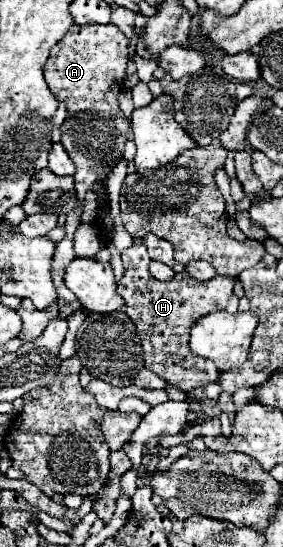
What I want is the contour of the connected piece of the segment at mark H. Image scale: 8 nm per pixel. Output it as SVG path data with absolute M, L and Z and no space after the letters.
M134 244L132 248L122 252L122 262L124 262L124 278L118 284L118 294L124 298L126 302L126 314L130 316L130 320L136 324L136 330L142 338L142 346L144 346L144 366L150 368L152 372L156 372L160 378L164 378L168 384L178 386L182 392L188 392L192 388L198 386L206 386L210 382L218 380L218 368L214 366L214 362L192 354L192 350L188 348L188 334L186 332L190 326L194 326L194 322L198 318L202 318L204 314L210 314L214 310L224 310L228 304L228 298L232 296L232 286L234 286L234 278L224 278L224 276L216 276L208 282L198 282L194 278L190 278L184 272L178 272L172 280L163 282L156 280L150 276L148 272L148 250L144 244Z

